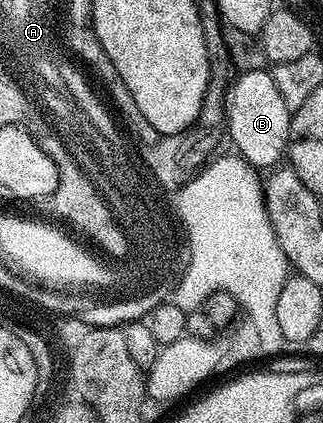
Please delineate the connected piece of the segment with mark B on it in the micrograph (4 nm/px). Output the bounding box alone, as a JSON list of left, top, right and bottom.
[226,70,291,168]

